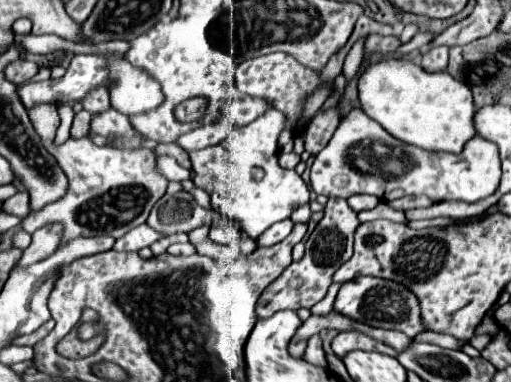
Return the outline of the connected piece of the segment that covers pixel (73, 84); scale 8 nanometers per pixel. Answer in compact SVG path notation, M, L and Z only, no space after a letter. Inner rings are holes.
M75 53L67 73L61 79L49 79L39 83L25 83L17 87L17 95L25 109L33 109L33 105L49 103L71 103L83 99L93 87L107 85L107 67L105 59L99 55L83 55Z

